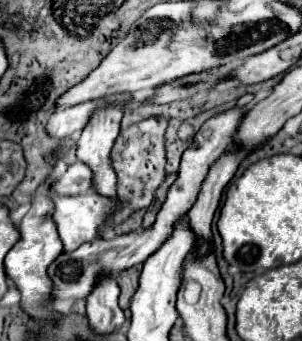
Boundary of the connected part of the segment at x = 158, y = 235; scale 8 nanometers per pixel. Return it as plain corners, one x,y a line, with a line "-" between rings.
230,109
224,113
214,115
212,119
208,119
202,129
194,135
194,143
184,151
182,155
182,163
178,169
178,179
170,185
166,201
162,203
156,221
152,223
152,227
148,229
136,229
128,235
120,235
114,239
94,239
90,243
80,245
78,249
70,251
70,253
62,253
54,259
54,263
48,267
48,277
52,279
52,301
58,299
86,299
96,283
96,277
100,273
110,273
116,275
118,271
124,271
132,265
144,263
156,249
160,249
172,235
176,221
182,219
184,215
188,215
192,203
196,203
196,195
200,193
200,185
206,179
212,163
218,161
218,157
228,149
240,117
242,117
244,109

